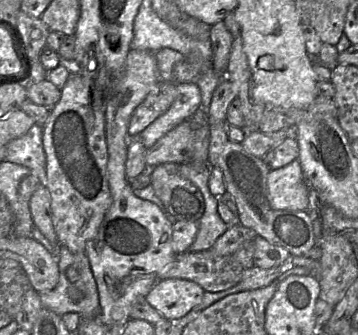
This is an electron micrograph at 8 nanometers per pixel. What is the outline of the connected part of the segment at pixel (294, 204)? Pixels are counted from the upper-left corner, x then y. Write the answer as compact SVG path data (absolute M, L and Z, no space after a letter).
M298 160L270 170L267 190L269 204L274 210L308 211L311 207L311 189Z

